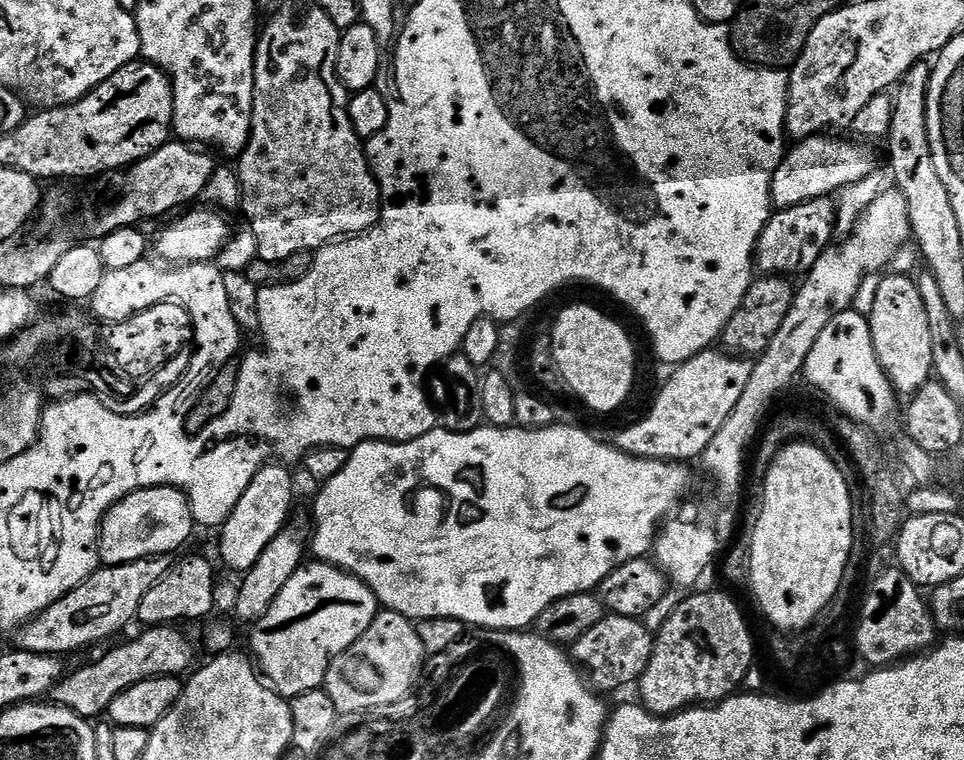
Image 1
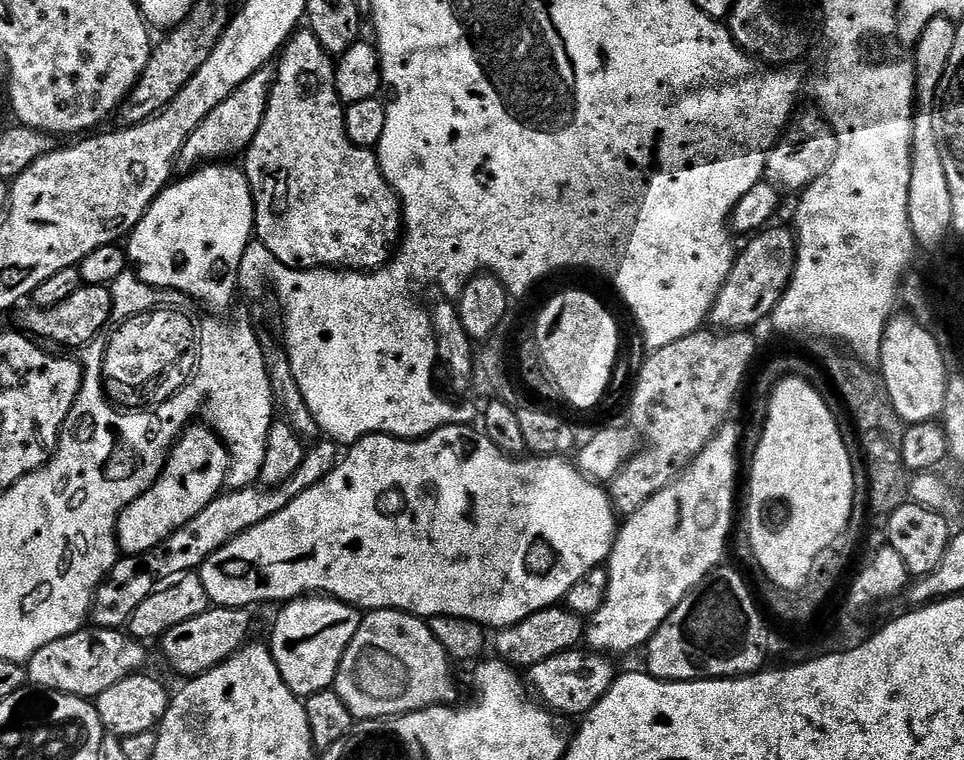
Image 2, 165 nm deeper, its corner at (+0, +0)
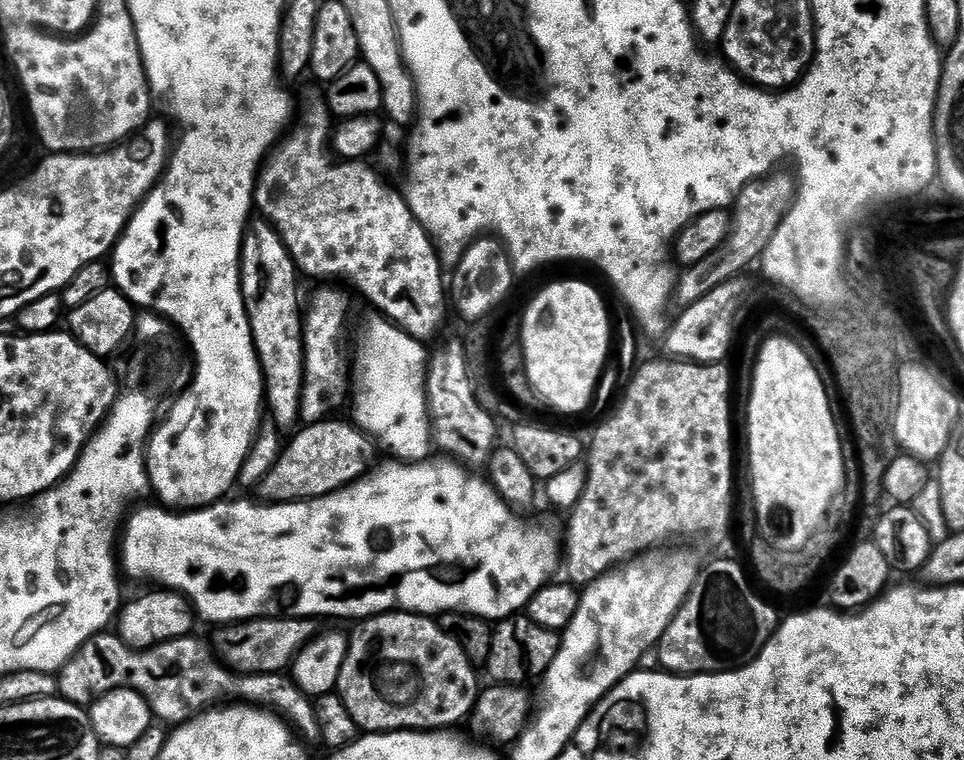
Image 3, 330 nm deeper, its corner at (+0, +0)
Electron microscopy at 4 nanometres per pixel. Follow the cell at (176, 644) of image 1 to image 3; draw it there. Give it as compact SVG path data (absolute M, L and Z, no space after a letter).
M261 618L222 624L212 636L211 651L225 668L242 676L280 674L296 659L297 652L317 635L317 621L312 618Z

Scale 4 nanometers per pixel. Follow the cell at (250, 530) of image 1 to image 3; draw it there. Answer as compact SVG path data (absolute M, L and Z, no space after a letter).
M253 219L240 248L240 289L244 295L244 309L250 322L256 357L264 372L266 412L272 415L269 416L271 423L284 434L291 433L301 423L300 395L305 377L304 316L296 276L297 266L280 235L267 220Z

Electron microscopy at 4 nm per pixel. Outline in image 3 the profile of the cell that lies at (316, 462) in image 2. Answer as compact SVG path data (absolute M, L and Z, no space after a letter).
M325 418L319 424L301 427L291 437L293 440L283 445L270 474L266 474L264 481L258 485L258 493L264 499L261 501L268 504L297 504L300 500L313 500L353 484L373 467L373 441L347 419L332 419Z

